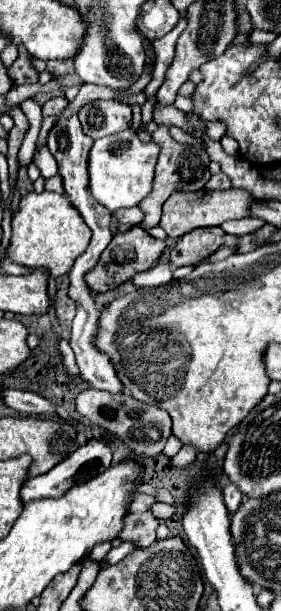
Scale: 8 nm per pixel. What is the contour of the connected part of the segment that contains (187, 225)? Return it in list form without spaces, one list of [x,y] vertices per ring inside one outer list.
[[[201,190],[201,192],[173,192],[167,202],[163,204],[163,216],[159,226],[167,232],[171,240],[181,238],[183,234],[195,230],[195,228],[207,228],[207,226],[221,226],[227,220],[237,220],[249,216],[249,208],[257,202],[247,190]]]

